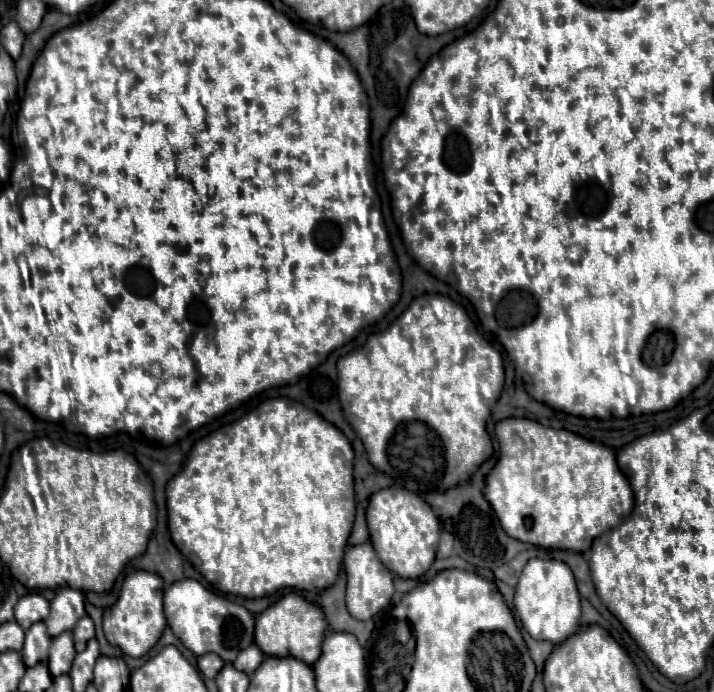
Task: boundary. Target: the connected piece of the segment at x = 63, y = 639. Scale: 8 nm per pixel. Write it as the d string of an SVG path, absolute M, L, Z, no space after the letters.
M63 632L51 640L49 648L49 672L51 676L61 676L71 670L75 658L75 648L73 648L73 636L71 632Z

